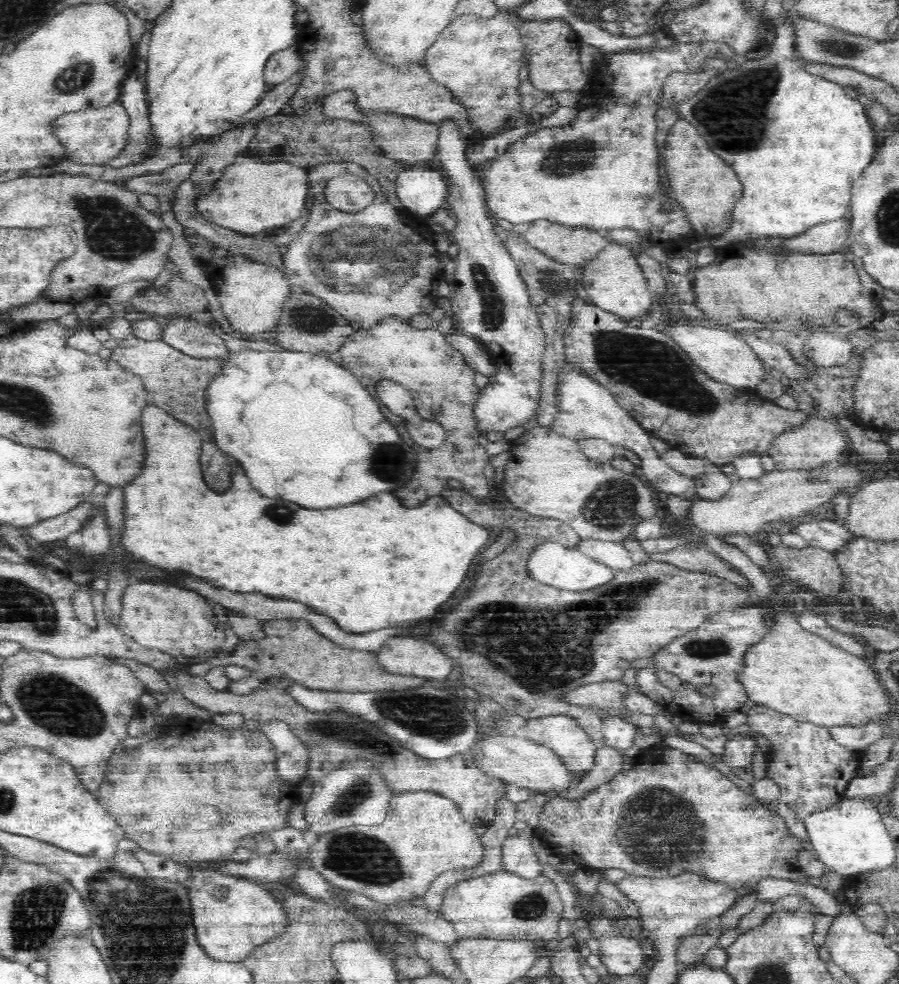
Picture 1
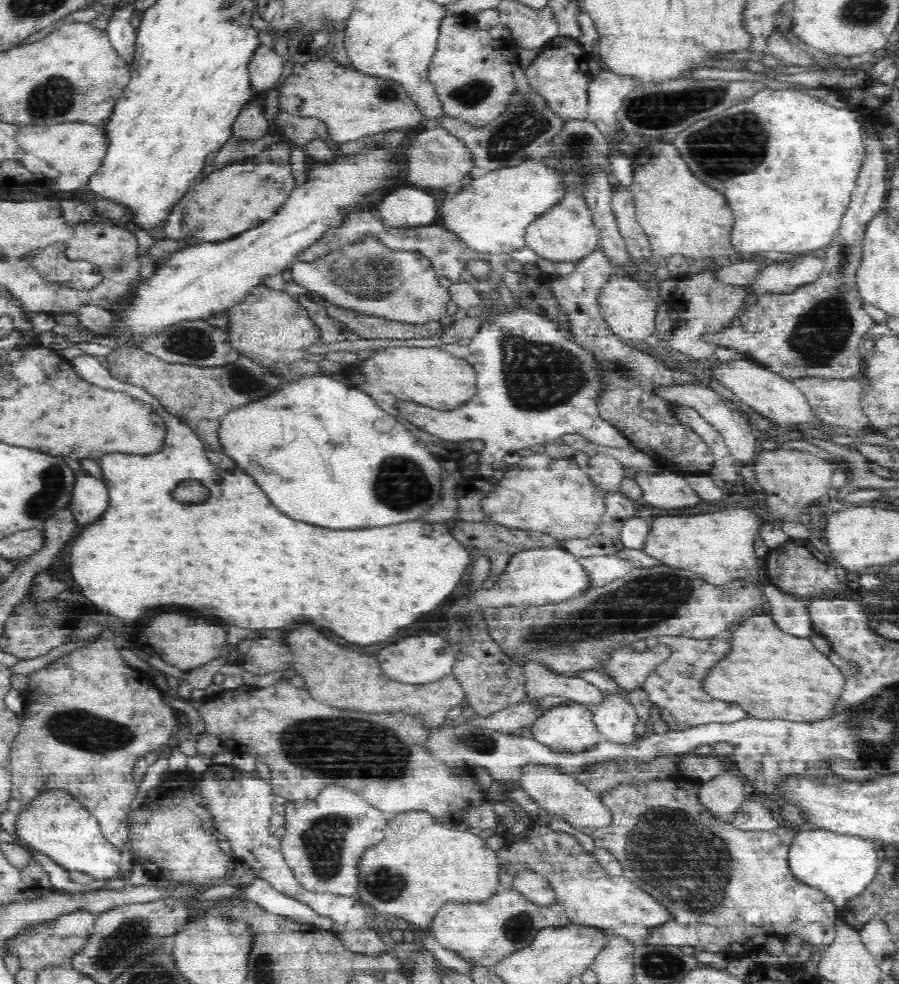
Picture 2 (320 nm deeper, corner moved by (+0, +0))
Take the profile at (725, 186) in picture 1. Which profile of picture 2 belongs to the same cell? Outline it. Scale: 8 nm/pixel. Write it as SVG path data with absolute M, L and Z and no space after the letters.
M654 142L635 152L633 161L633 183L628 189L634 195L638 220L654 253L662 259L675 253L706 259L736 251L731 239L736 217L727 196L698 180L673 143Z

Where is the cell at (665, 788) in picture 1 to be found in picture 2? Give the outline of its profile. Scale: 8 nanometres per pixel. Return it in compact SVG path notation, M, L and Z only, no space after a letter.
M683 777L652 779L647 782L624 782L624 784L616 784L604 792L598 792L600 802L608 812L610 812L611 820L608 825L604 827L576 827L574 824L567 822L574 830L582 832L592 838L594 841L594 847L602 850L607 850L609 854L612 854L616 860L622 865L623 876L630 880L634 885L644 888L644 890L650 890L652 896L656 896L658 900L662 900L662 904L667 905L670 908L672 914L675 914L673 921L660 925L655 931L652 931L651 937L647 940L648 945L658 944L674 944L682 947L683 945L690 945L696 948L698 951L708 952L722 952L727 955L730 953L730 948L735 942L743 942L744 940L756 936L756 928L760 928L758 934L764 934L764 922L790 922L792 918L796 918L800 914L800 910L806 910L806 920L808 922L818 922L818 920L828 920L830 916L834 916L834 912L838 912L837 906L833 903L833 900L818 887L808 885L802 881L798 881L796 875L790 868L790 848L796 838L797 829L786 827L781 824L777 828L771 830L744 830L736 828L731 821L722 821L716 817L715 812L708 810L699 799L700 783L694 781L686 781Z

